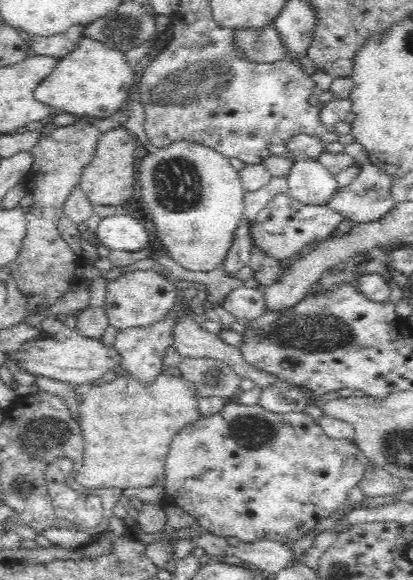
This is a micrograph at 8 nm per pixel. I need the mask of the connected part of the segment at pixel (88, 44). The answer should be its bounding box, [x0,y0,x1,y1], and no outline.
[35,36,136,118]

